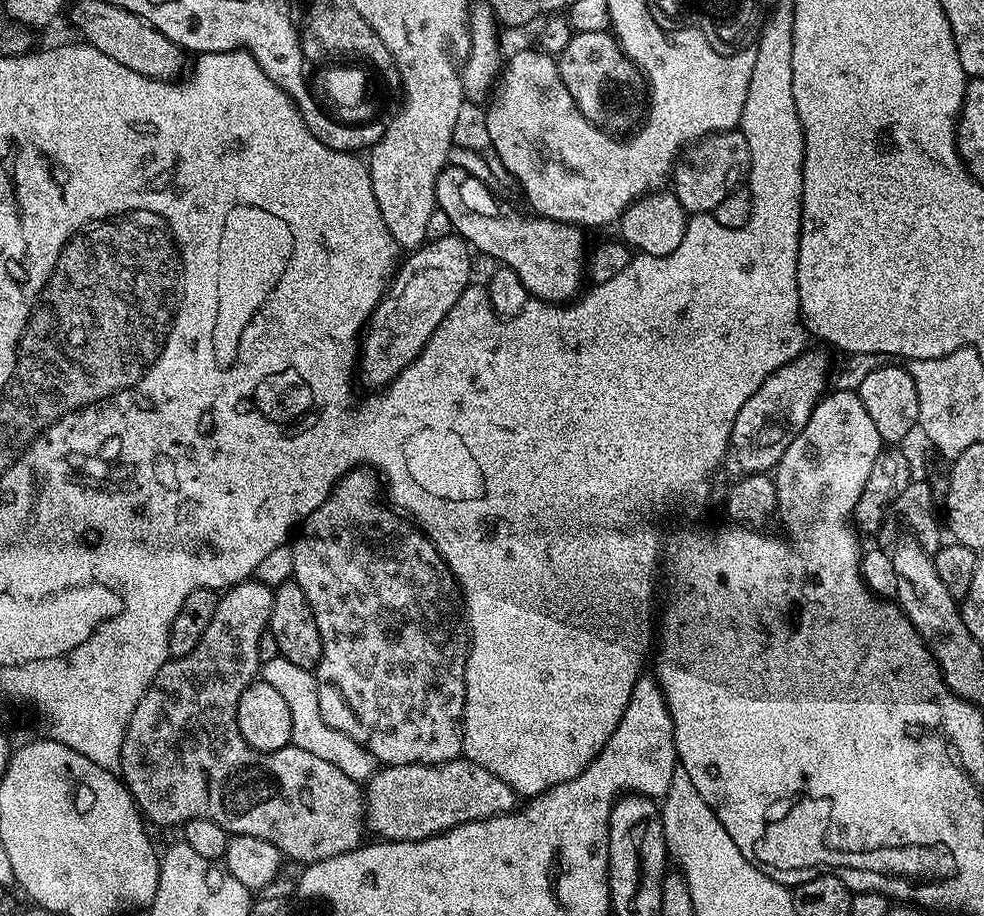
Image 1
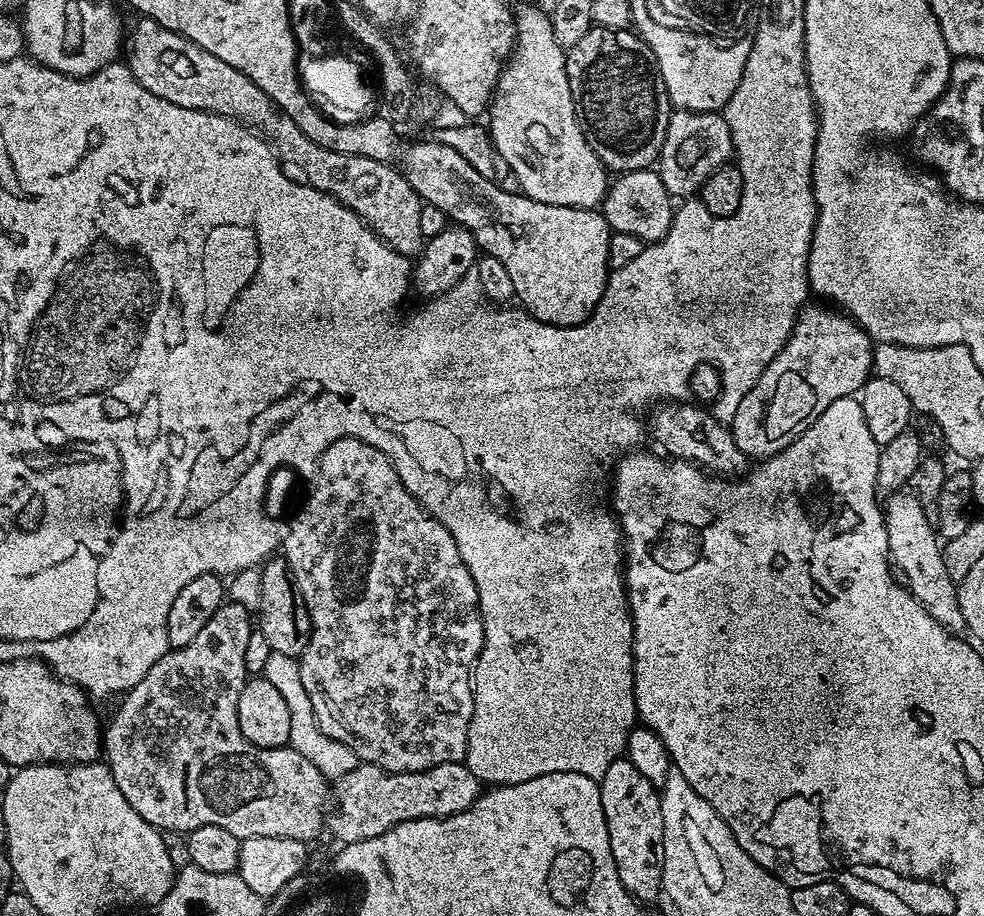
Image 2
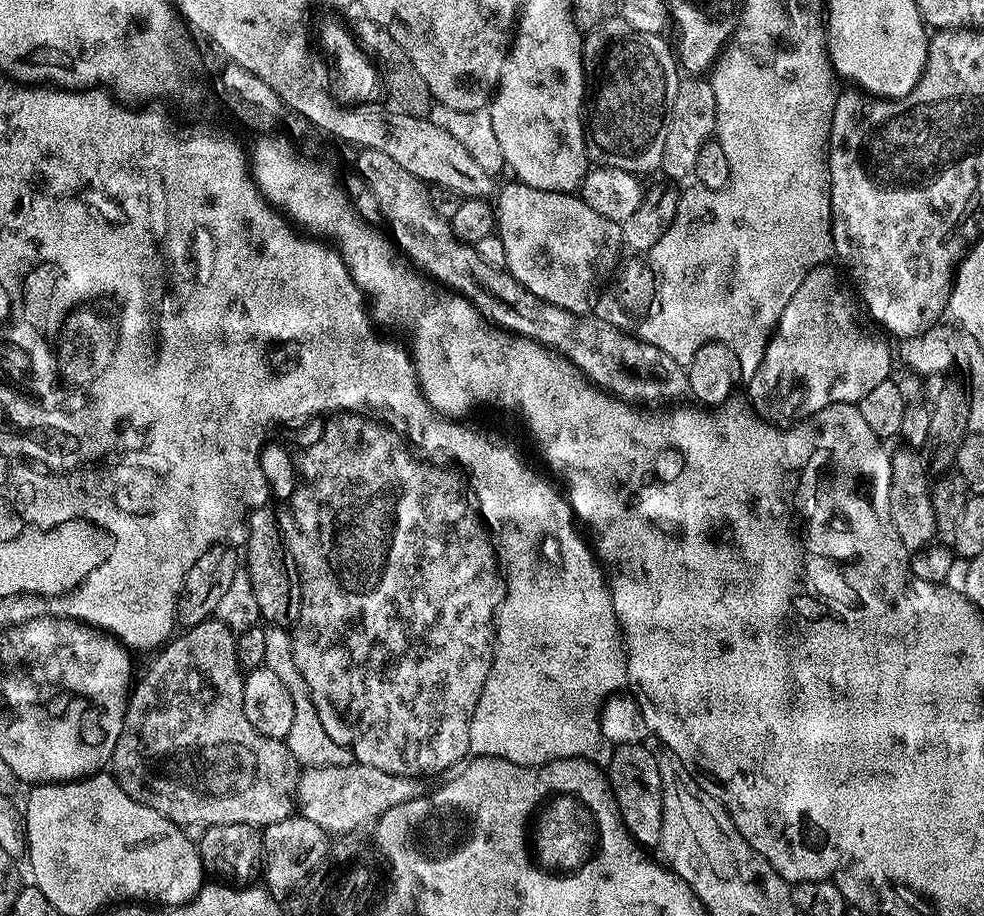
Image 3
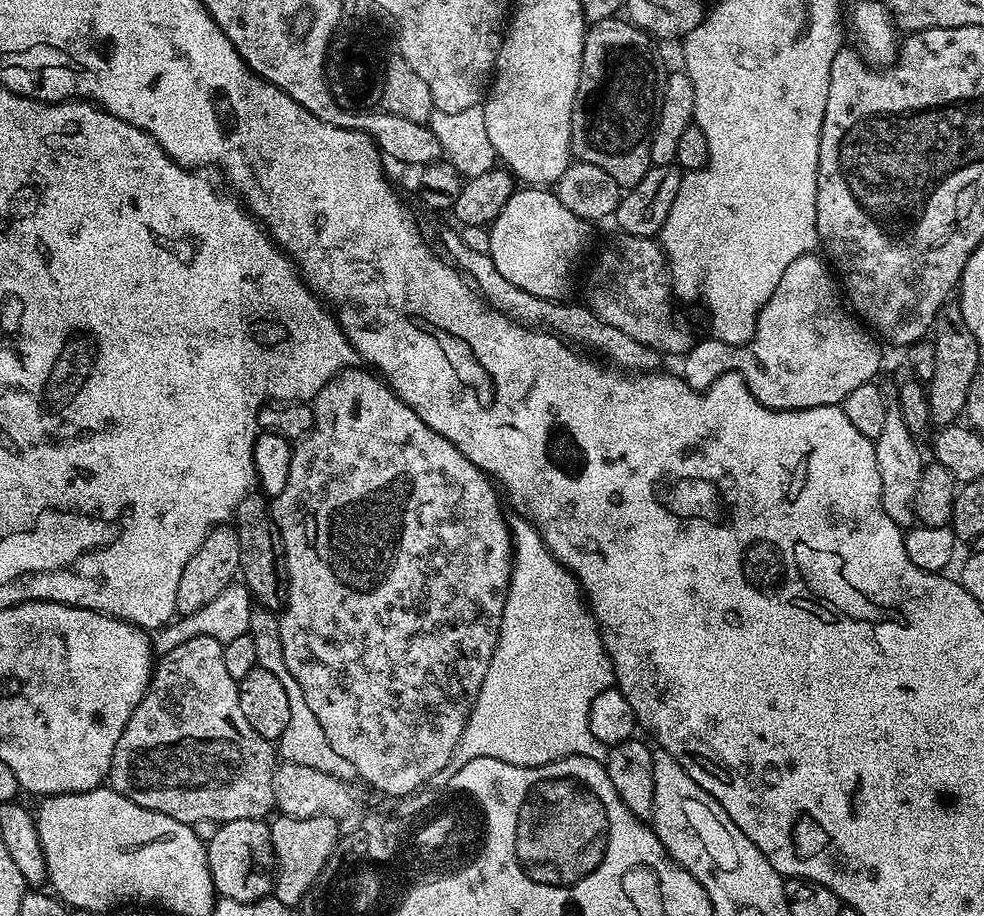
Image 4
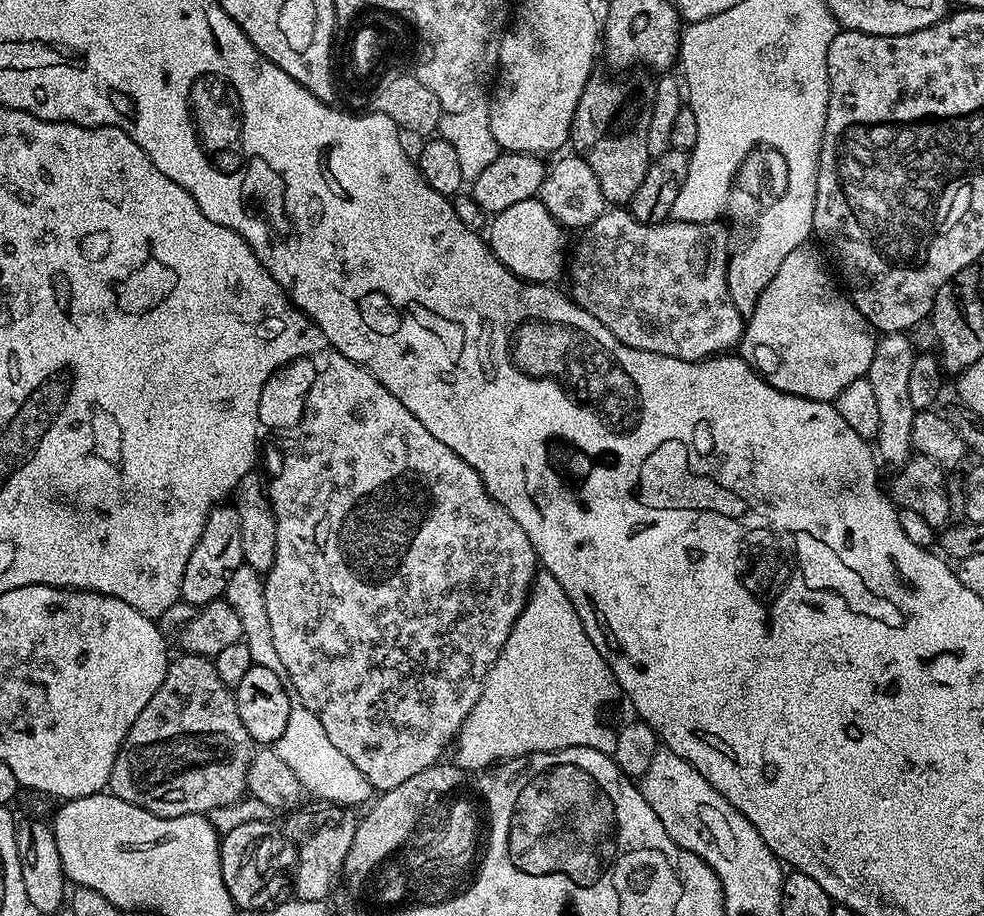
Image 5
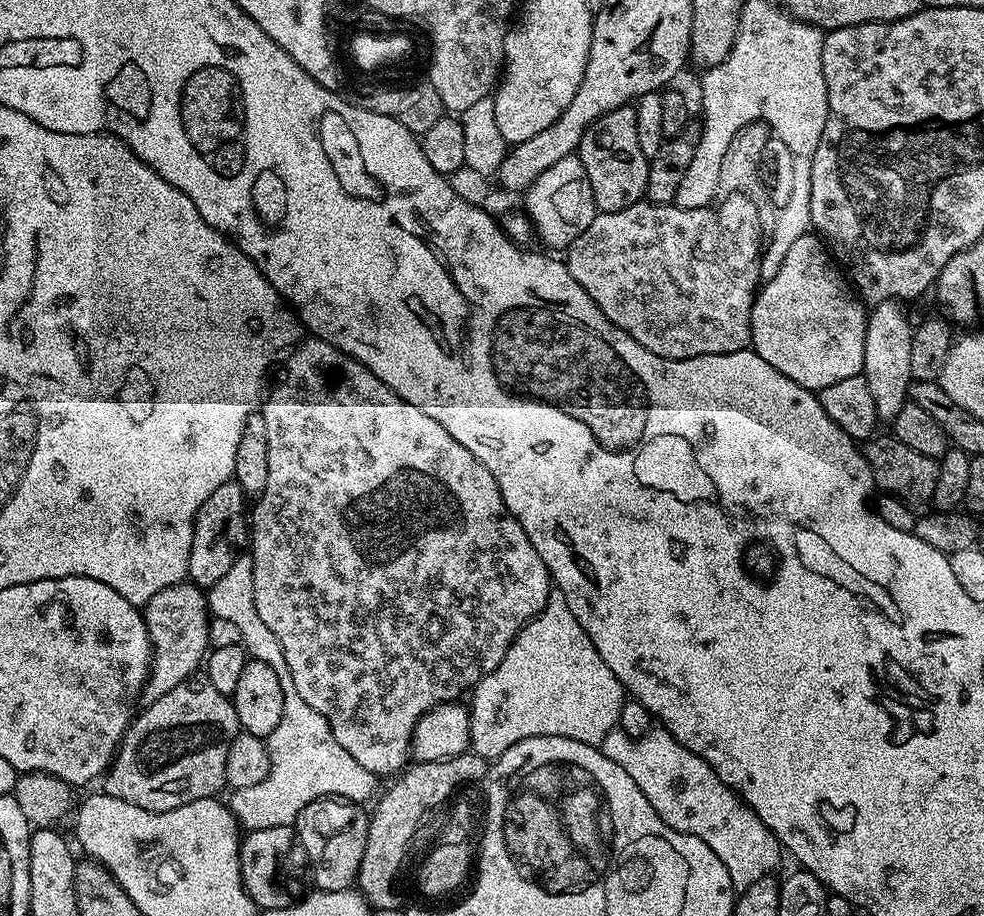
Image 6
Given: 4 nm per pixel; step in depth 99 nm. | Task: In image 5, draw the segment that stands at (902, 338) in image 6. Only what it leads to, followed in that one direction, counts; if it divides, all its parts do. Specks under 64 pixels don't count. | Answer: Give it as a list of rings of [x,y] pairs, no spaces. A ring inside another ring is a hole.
[[[885,332],[876,341],[874,362],[870,362],[870,370],[866,379],[874,390],[876,405],[878,405],[878,434],[874,441],[875,451],[879,459],[891,466],[905,464],[913,455],[910,426],[914,424],[918,409],[910,402],[908,381],[910,366],[914,366],[918,355],[917,349],[912,349],[909,337],[903,332]]]

